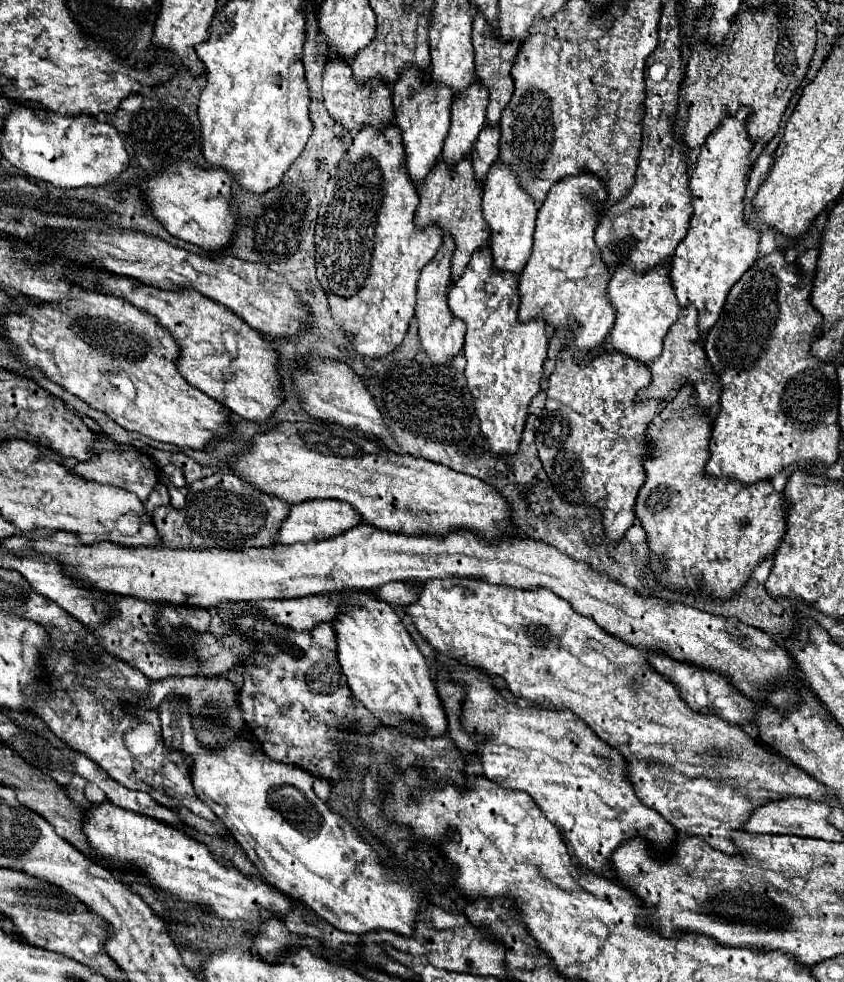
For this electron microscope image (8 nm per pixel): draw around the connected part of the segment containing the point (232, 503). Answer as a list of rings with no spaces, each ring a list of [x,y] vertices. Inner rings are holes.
[[[213,473],[209,477],[203,477],[199,481],[195,481],[189,487],[189,495],[187,501],[183,505],[183,509],[175,509],[171,505],[163,505],[159,509],[155,509],[155,513],[151,513],[153,523],[161,535],[161,541],[175,549],[249,549],[249,547],[271,547],[277,541],[275,533],[279,533],[279,525],[283,523],[283,519],[287,517],[291,509],[291,503],[271,497],[259,489],[251,489],[247,485],[247,481],[239,481],[239,477],[235,477],[233,473]]]

